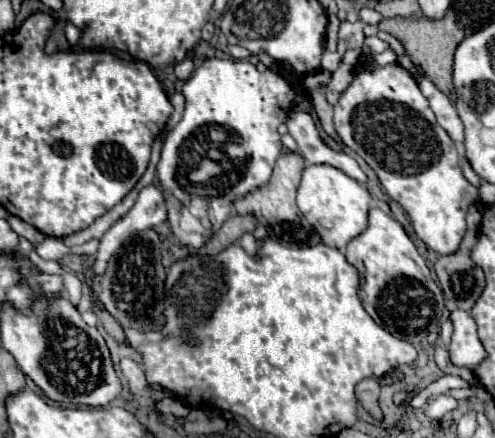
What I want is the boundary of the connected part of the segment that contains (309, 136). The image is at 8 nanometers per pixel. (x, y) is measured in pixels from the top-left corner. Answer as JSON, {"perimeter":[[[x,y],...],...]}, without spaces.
{"perimeter":[[[291,111],[287,117],[287,127],[291,137],[297,141],[301,155],[309,163],[327,163],[341,171],[345,171],[349,177],[357,179],[359,183],[365,183],[365,173],[359,169],[355,159],[351,159],[347,153],[329,149],[319,135],[315,121],[305,111]]]}

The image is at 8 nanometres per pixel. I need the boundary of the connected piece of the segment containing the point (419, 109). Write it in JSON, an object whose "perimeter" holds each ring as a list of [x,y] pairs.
{"perimeter":[[[391,63],[391,65],[375,67],[375,69],[359,67],[355,71],[353,81],[341,93],[339,101],[335,103],[333,123],[335,123],[335,129],[341,135],[343,143],[347,147],[355,149],[355,153],[359,153],[367,161],[367,165],[377,173],[387,195],[409,213],[417,237],[427,247],[437,251],[439,255],[455,253],[463,239],[463,233],[467,229],[467,225],[465,225],[467,207],[477,201],[477,187],[473,187],[463,177],[459,153],[453,145],[453,139],[437,123],[437,119],[429,107],[429,101],[421,93],[421,89],[419,89],[417,81],[411,77],[411,73],[405,67],[401,67],[399,63]]]}

